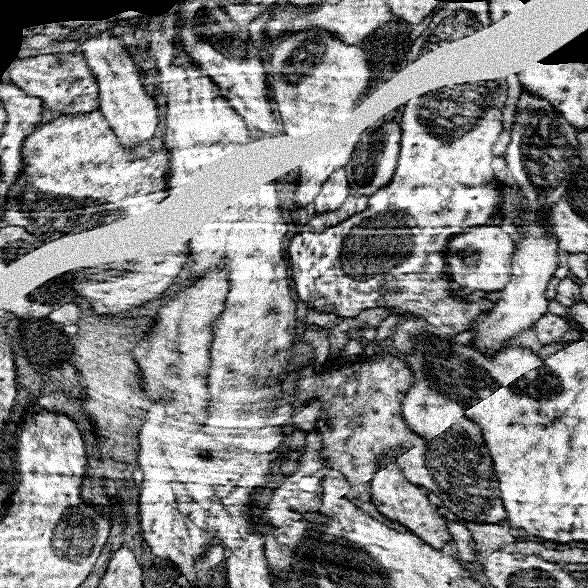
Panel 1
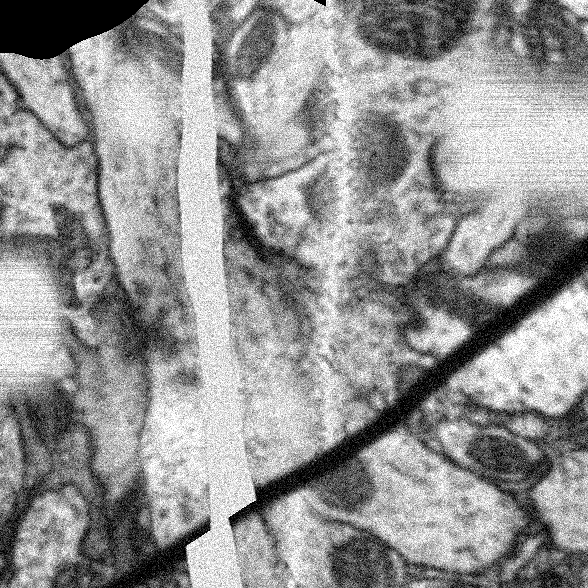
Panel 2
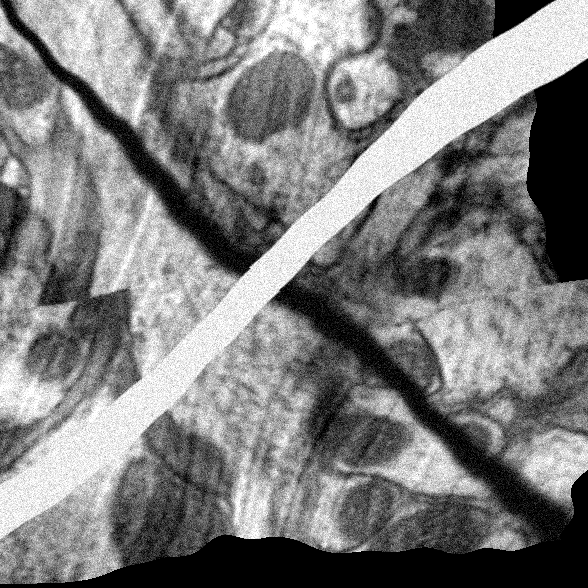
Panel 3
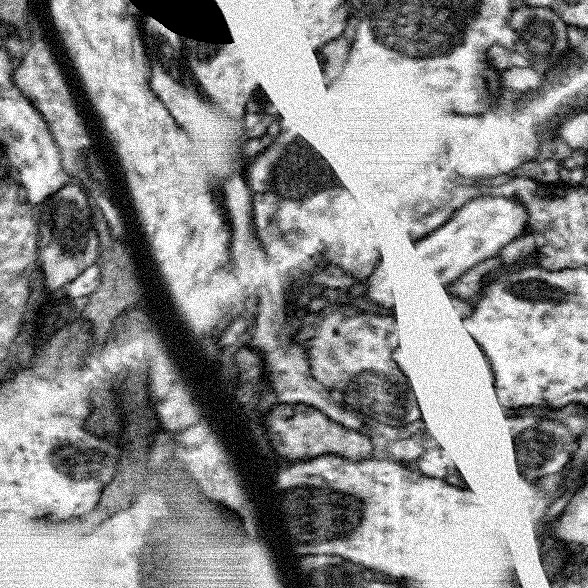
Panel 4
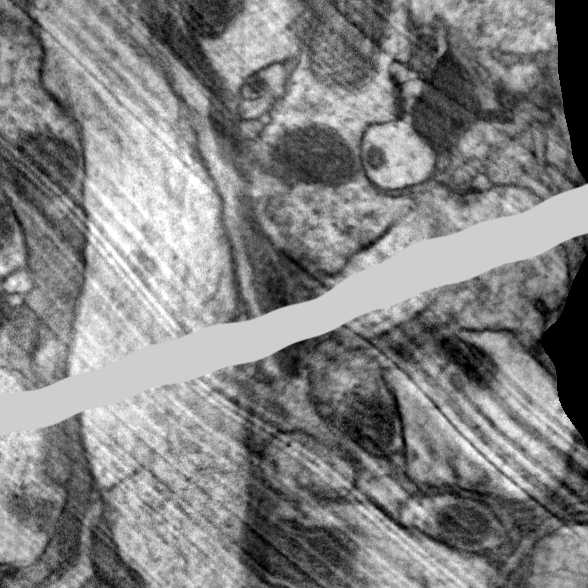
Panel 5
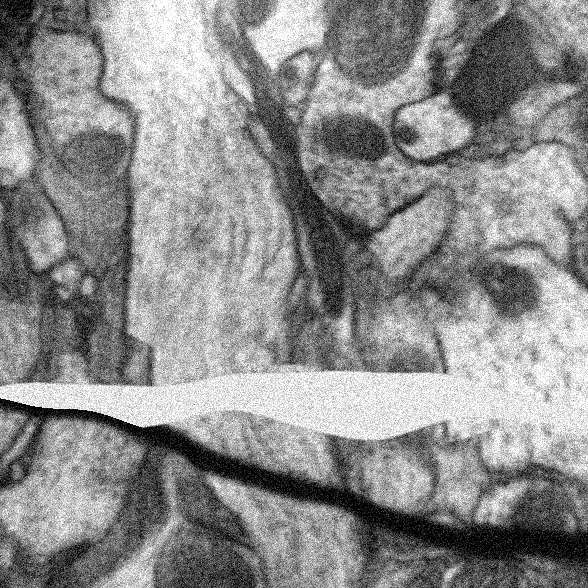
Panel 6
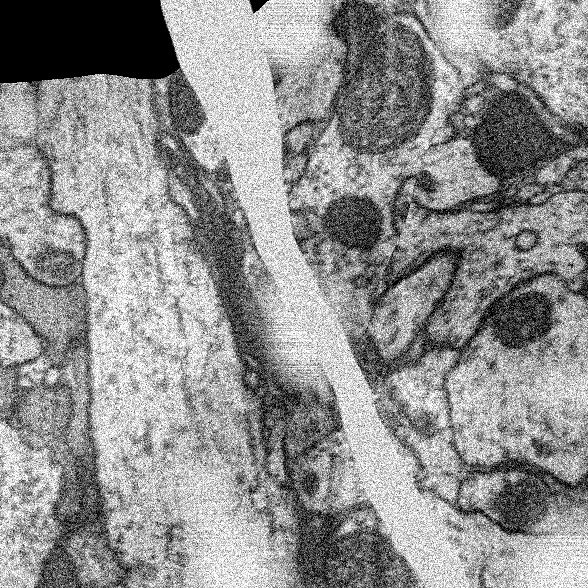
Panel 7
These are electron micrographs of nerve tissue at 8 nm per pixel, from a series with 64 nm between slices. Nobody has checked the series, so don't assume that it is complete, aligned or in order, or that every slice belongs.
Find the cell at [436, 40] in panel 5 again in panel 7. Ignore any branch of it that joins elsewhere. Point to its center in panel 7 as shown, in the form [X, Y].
[505, 82]

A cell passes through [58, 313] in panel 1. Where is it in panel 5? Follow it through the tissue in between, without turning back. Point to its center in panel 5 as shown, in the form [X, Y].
[22, 282]

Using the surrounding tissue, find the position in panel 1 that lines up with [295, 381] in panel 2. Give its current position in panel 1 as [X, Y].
[275, 422]

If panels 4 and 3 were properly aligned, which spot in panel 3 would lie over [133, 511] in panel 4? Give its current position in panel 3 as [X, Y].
[87, 415]

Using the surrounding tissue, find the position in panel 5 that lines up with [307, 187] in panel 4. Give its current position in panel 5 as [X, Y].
[293, 178]

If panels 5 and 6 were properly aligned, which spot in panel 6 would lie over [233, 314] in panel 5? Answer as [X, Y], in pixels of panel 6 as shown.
[290, 277]

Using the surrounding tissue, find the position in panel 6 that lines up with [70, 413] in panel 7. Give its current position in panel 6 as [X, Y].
[133, 347]

